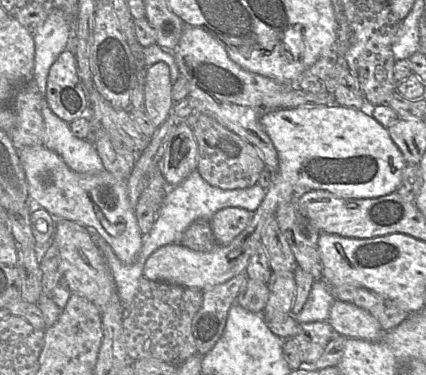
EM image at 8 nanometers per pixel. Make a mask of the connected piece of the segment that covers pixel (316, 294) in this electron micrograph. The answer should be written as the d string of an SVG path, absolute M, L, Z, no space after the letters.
M322 279L315 280L308 298L299 314L295 316L295 320L298 323L328 321L330 308L334 301L329 285Z

